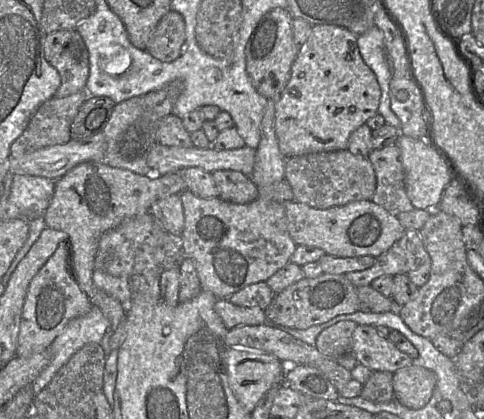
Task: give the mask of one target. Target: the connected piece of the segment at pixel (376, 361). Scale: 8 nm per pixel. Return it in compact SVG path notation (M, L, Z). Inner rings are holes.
M357 325L351 338L351 353L358 364L373 371L395 373L413 362L386 337L378 334L375 326Z

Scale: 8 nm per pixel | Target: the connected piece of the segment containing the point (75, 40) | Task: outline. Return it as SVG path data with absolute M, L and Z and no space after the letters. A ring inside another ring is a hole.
M76 29L47 34L44 55L61 79L61 84L53 97L63 98L84 89L90 70L89 53Z

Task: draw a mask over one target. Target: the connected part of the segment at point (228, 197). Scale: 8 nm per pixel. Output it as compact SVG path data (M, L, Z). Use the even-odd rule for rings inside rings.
M217 170L212 173L219 198L234 204L246 204L259 196L252 179L236 170Z

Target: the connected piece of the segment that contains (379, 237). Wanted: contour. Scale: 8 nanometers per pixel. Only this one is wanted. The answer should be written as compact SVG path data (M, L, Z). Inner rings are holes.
M371 200L316 209L304 203L284 203L287 229L296 245L320 248L335 257L380 256L403 236L405 228L397 217Z

